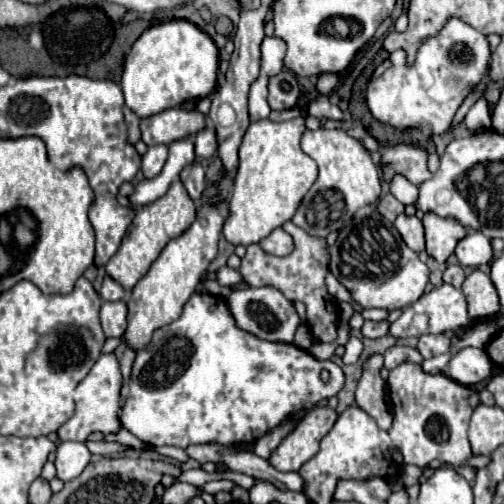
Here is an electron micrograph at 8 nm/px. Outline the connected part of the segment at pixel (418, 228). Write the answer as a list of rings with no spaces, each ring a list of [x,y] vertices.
[[[406,213],[398,215],[396,221],[394,221],[394,227],[400,231],[404,243],[412,251],[416,251],[416,253],[424,251],[424,227],[422,227],[422,221],[416,215],[412,215],[412,217],[406,215]]]

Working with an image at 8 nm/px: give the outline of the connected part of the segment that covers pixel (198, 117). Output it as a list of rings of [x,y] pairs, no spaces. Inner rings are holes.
[[[166,109],[152,117],[140,119],[142,141],[146,145],[154,143],[172,143],[184,137],[194,135],[196,131],[204,129],[204,115],[198,111],[184,111],[184,109]]]

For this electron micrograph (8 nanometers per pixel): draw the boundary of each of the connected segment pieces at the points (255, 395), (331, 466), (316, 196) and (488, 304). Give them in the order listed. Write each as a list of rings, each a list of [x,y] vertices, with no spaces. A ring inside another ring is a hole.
[[[194,293],[184,309],[182,309],[182,315],[172,321],[170,325],[164,325],[160,329],[154,331],[152,335],[152,341],[140,349],[136,353],[136,361],[132,365],[132,377],[130,377],[130,383],[128,383],[128,397],[126,397],[126,403],[122,407],[122,425],[138,439],[146,441],[146,443],[152,443],[152,445],[176,445],[176,447],[182,447],[186,449],[188,445],[198,445],[198,443],[216,443],[220,441],[222,445],[252,445],[256,439],[260,439],[264,433],[272,431],[274,427],[278,427],[286,417],[294,417],[296,411],[300,409],[312,409],[318,401],[322,399],[330,399],[332,395],[336,395],[340,391],[340,387],[344,385],[344,373],[338,365],[334,365],[332,361],[318,361],[314,359],[308,351],[302,351],[298,349],[296,345],[284,345],[284,343],[272,343],[272,341],[260,341],[258,337],[252,337],[250,333],[244,333],[242,329],[236,327],[234,323],[234,317],[228,313],[228,307],[226,307],[226,301],[222,297],[214,297],[214,295],[198,295]],[[322,371],[328,371],[330,373],[330,379],[328,381],[322,381],[320,373]]]
[[[402,363],[390,371],[388,393],[392,399],[394,423],[388,431],[382,431],[374,419],[360,407],[348,407],[330,433],[320,441],[320,451],[300,467],[300,477],[304,479],[304,489],[312,499],[326,499],[334,493],[340,479],[360,479],[368,481],[382,477],[392,481],[398,477],[400,467],[392,465],[392,451],[400,451],[404,465],[426,467],[432,459],[448,463],[454,469],[466,467],[472,451],[468,443],[468,421],[476,409],[478,395],[456,381],[438,375],[424,373],[416,363]]]
[[[324,129],[318,131],[304,131],[302,135],[302,151],[310,155],[320,175],[302,199],[292,223],[302,227],[306,233],[314,237],[326,237],[332,231],[338,231],[352,215],[370,203],[378,201],[380,195],[380,173],[374,165],[370,153],[350,135],[340,129]]]
[[[474,269],[466,277],[462,291],[464,291],[466,301],[468,301],[470,319],[490,317],[490,315],[496,315],[500,311],[500,301],[498,301],[498,293],[494,289],[494,283],[484,271]]]

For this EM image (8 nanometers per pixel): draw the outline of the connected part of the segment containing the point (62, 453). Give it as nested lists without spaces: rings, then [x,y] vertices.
[[[62,441],[58,445],[56,451],[56,469],[58,469],[58,477],[62,481],[70,481],[74,477],[78,477],[84,467],[90,463],[92,453],[88,451],[86,443],[70,443],[70,441]]]

